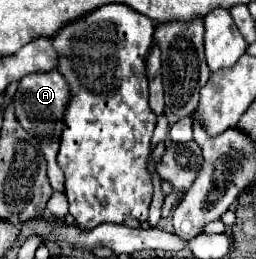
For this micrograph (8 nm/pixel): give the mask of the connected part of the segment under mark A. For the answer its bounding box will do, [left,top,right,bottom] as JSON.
[16,70,70,190]

